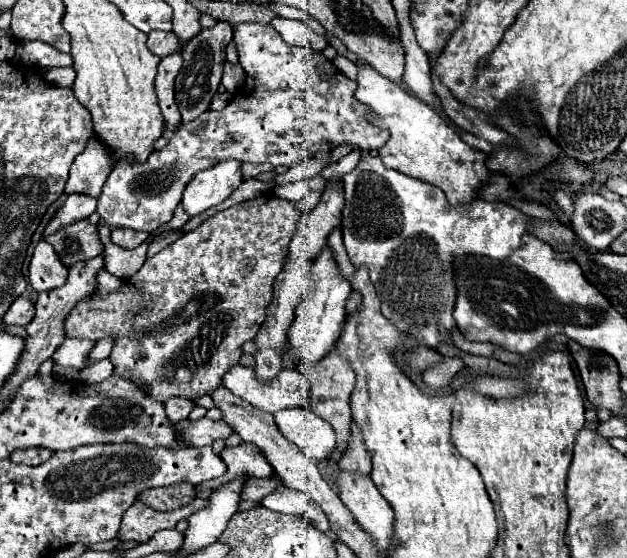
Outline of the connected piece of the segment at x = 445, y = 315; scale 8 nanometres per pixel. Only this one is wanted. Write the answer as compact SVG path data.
M364 155L360 159L360 163L356 165L356 169L352 173L348 173L344 179L344 191L346 191L346 205L344 205L344 211L342 211L342 235L344 235L344 247L346 247L346 253L352 261L354 267L360 267L360 265L366 265L368 271L370 271L370 281L374 283L376 287L376 293L382 301L382 315L386 319L392 319L392 323L400 329L400 331L406 331L410 333L412 337L424 341L426 345L430 347L438 347L442 341L450 339L446 337L450 329L456 327L456 321L452 317L452 311L454 311L454 303L456 303L456 289L454 289L454 279L452 279L452 267L450 267L450 261L452 261L452 255L488 255L492 259L506 259L516 247L520 247L520 237L528 231L526 229L526 223L528 223L528 217L524 213L520 213L518 209L506 205L506 203L488 203L488 201L482 201L482 199L476 199L476 201L470 201L470 205L458 205L458 207L452 207L444 195L444 191L440 191L438 187L434 185L428 185L424 181L418 181L418 179L412 179L408 175L402 175L400 171L396 169L388 169L384 167L384 163L380 161L380 157L372 157L372 155Z

